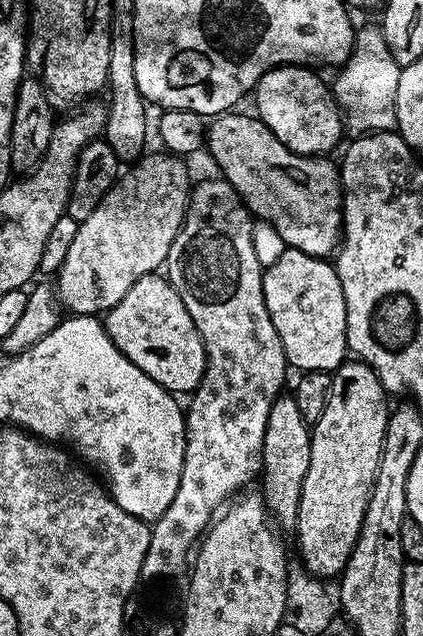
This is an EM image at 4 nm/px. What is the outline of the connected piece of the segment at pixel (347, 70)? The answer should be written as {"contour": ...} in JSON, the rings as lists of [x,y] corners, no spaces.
{"contour":[[[380,25],[365,26],[353,36],[353,55],[345,61],[345,65],[336,71],[337,79],[332,79],[331,89],[337,105],[341,107],[341,116],[346,127],[354,131],[354,135],[393,132],[397,128],[395,112],[395,96],[399,92],[399,76],[401,67],[391,56],[391,48],[387,48],[387,40],[383,36]]]}

